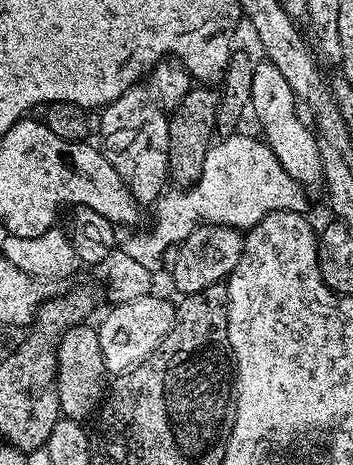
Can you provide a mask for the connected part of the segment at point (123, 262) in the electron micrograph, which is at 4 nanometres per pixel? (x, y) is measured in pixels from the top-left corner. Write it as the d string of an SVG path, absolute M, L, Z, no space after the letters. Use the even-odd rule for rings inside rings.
M243 135L224 137L215 140L210 150L204 155L204 171L200 171L200 179L189 189L171 188L163 192L153 206L154 230L151 233L134 233L126 242L121 242L120 249L110 252L106 259L95 266L94 273L106 283L111 302L130 302L132 299L147 297L151 294L152 273L162 257L162 252L171 245L177 247L195 225L227 225L239 231L248 231L261 217L272 211L290 209L293 213L302 213L306 205L307 190L299 185L284 171L284 167L276 159L270 146L265 143L250 145Z

